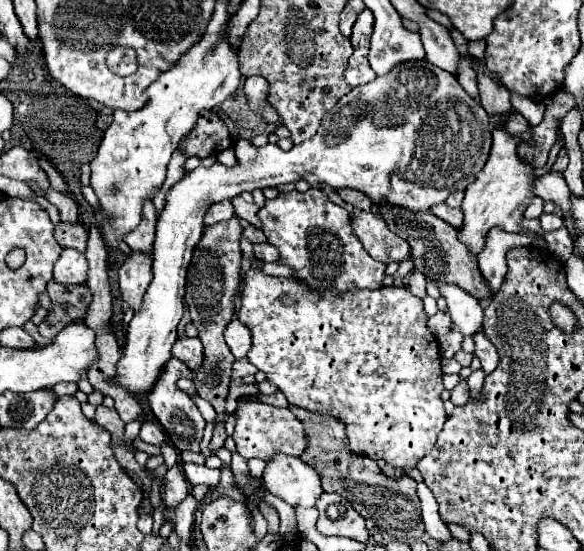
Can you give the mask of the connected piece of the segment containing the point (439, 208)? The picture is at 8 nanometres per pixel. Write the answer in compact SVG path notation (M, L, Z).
M438 203L438 205L432 205L432 209L430 209L434 215L438 215L440 219L444 219L446 223L450 223L452 227L460 227L460 223L464 221L464 215L462 215L462 211L460 209L452 209L452 207L448 207L446 203Z

